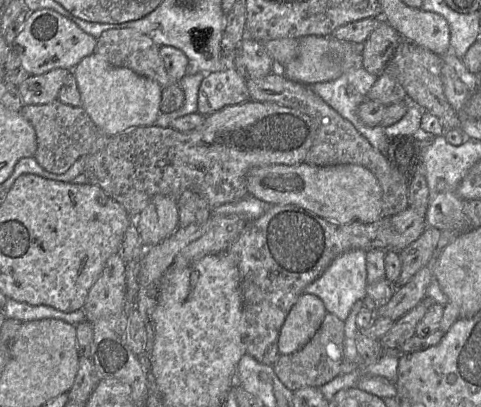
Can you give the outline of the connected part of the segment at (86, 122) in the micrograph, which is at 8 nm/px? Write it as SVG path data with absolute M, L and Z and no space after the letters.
M58 99L48 104L23 106L21 113L36 133L35 160L54 174L65 173L80 157L86 157L99 135L99 129L83 107L73 107Z

